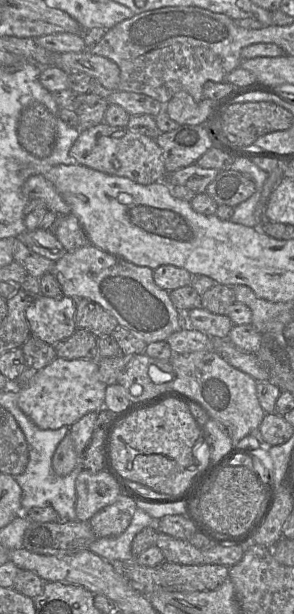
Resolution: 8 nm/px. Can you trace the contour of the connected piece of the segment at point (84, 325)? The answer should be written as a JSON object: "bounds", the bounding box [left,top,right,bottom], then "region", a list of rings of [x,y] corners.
{"bounds":[75,298,119,337],"region":[[[86,298],[76,299],[75,323],[77,328],[88,330],[97,337],[112,335],[119,326],[113,315]]]}

